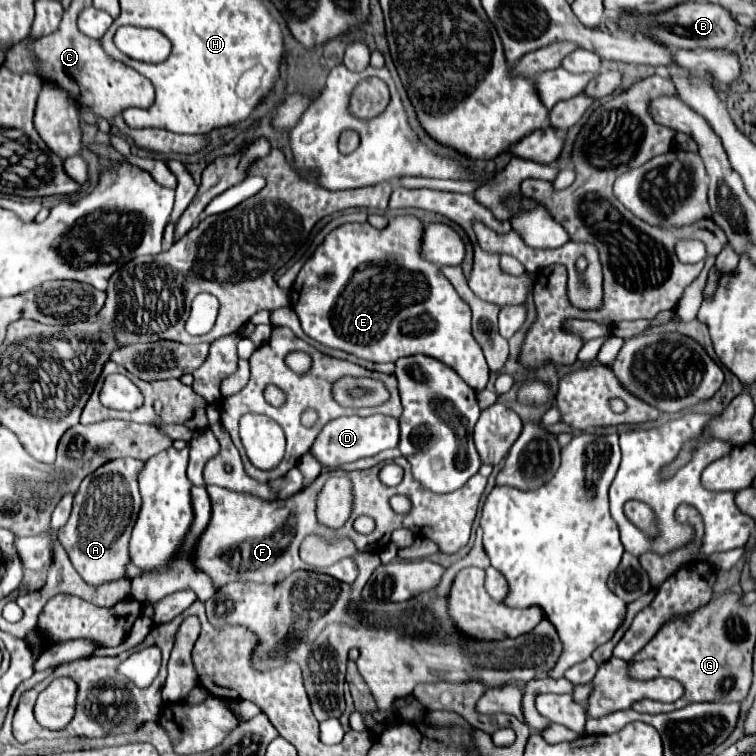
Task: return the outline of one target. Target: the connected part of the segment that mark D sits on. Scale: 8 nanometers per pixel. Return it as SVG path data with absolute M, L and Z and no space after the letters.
M341 416L331 420L317 436L317 440L311 446L311 454L313 458L325 466L325 468L337 468L349 462L355 462L359 458L367 458L367 456L375 456L383 450L395 448L399 444L399 422L391 416Z

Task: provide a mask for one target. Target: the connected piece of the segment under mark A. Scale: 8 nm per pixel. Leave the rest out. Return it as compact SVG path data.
M117 458L85 476L75 494L67 524L57 532L71 564L89 584L99 586L111 580L127 578L125 564L129 564L129 538L141 508L137 488L137 474L141 468L143 462L135 458Z

